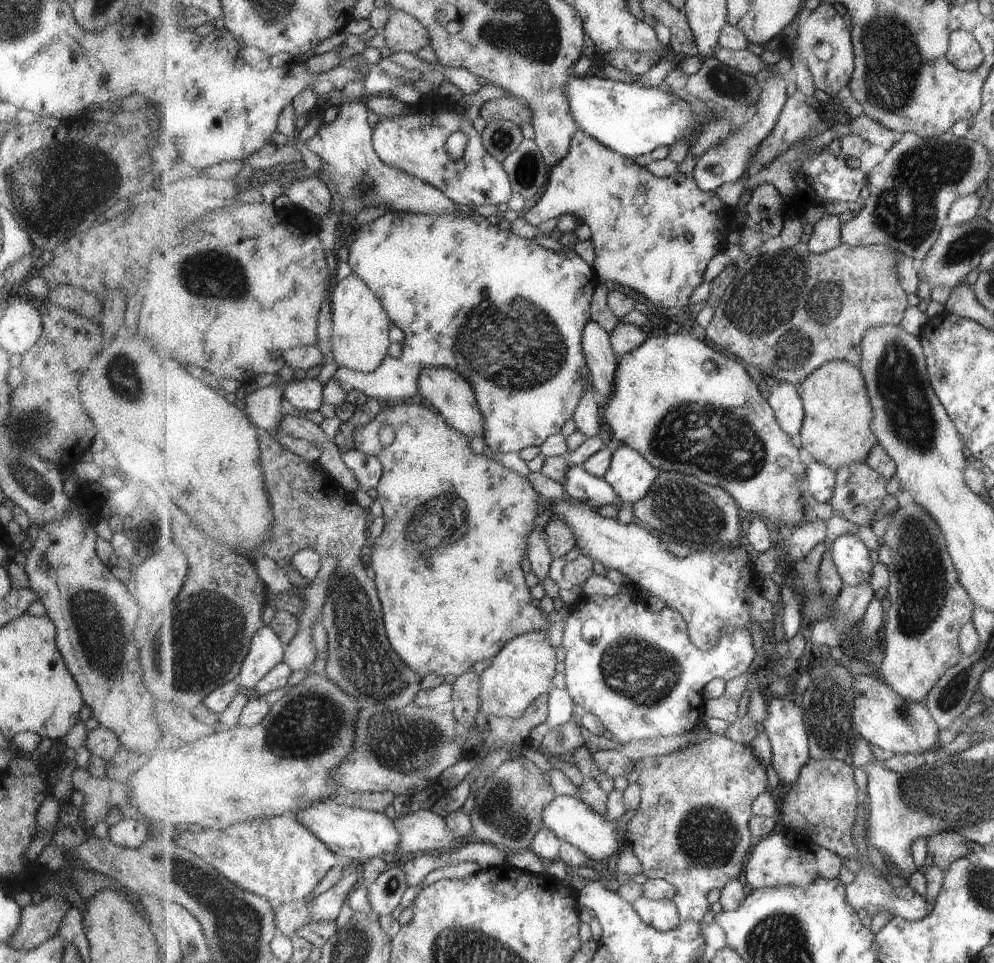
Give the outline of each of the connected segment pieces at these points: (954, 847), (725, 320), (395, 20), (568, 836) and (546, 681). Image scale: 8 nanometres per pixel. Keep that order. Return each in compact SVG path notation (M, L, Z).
M942 832L928 840L931 864L947 872L956 860L972 853L972 840L962 832Z
M798 242L790 248L780 249L774 253L761 253L755 257L749 257L736 270L734 281L726 290L725 296L720 304L715 308L712 320L705 328L704 335L711 344L715 343L717 348L723 348L727 352L731 352L733 356L737 356L739 360L743 360L745 364L753 364L764 375L777 378L780 382L787 381L799 386L815 369L822 367L825 363L834 360L846 360L855 366L862 363L862 340L863 335L870 330L871 327L879 325L899 325L905 318L906 310L910 307L908 292L903 288L898 262L900 259L900 250L892 247L890 244L884 245L867 245L864 247L851 247L842 243L838 247L832 248L827 252L814 253L808 247L808 243Z
M393 9L389 22L381 33L392 53L399 51L416 53L425 46L432 46L427 28L420 20L404 10Z
M557 795L556 799L544 811L543 822L545 826L553 829L553 832L558 834L563 842L567 841L580 848L593 860L607 859L612 863L617 856L622 854L625 846L632 847L633 844L629 840L628 824L620 833L616 820L609 820L604 814L587 804L580 796Z
M547 631L523 633L510 640L492 663L483 670L481 677L481 710L485 716L506 716L521 718L529 704L533 704L541 694L553 688L553 678L557 676L557 650L549 640Z

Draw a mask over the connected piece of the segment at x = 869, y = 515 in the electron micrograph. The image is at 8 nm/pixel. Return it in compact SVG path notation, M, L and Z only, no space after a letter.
M866 462L839 467L835 472L836 489L832 499L827 502L832 507L833 514L853 522L858 527L871 527L875 512L883 506L885 498L889 496L889 490L887 490L888 478L871 468L871 465Z

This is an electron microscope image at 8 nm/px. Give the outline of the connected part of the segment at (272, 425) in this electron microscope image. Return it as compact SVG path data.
M280 382L263 388L257 388L243 398L247 404L246 414L266 432L275 432L279 423L286 417L283 410L283 392L279 390Z

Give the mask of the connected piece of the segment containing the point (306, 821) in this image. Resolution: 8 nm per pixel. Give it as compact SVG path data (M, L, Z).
M331 800L312 804L295 817L327 843L344 861L361 860L364 863L379 854L393 854L401 858L401 852L398 852L400 830L396 818L389 818L383 811L354 809Z

